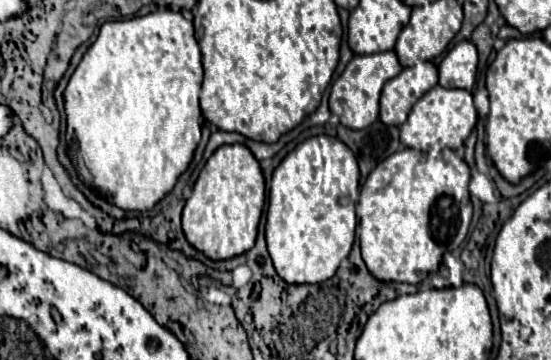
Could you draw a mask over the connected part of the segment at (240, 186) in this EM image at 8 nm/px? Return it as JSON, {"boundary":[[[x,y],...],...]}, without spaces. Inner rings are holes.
{"boundary":[[[222,145],[206,161],[196,179],[192,197],[182,213],[188,243],[212,261],[230,259],[254,247],[264,207],[264,177],[258,161],[244,145]]]}

